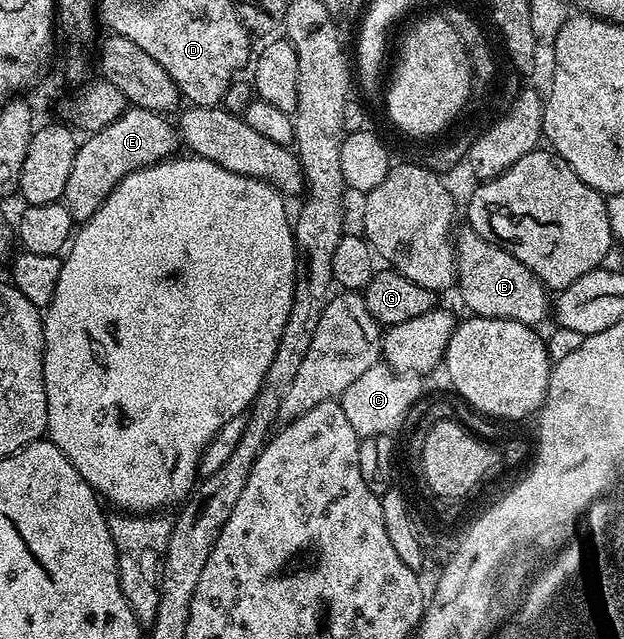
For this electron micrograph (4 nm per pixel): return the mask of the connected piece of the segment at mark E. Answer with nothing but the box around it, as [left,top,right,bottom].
[62,106,181,224]

